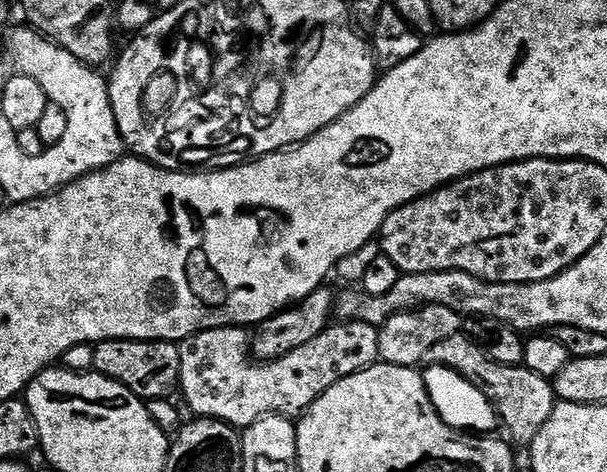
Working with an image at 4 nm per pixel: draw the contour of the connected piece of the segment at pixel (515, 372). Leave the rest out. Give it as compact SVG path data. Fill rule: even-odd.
M460 332L449 336L449 340L441 340L422 361L424 367L433 365L447 366L473 383L490 400L502 425L507 425L510 437L516 443L530 444L541 432L541 428L549 420L557 401L554 385L548 379L537 376L537 372L528 370L526 366L506 366L497 364L466 333Z

